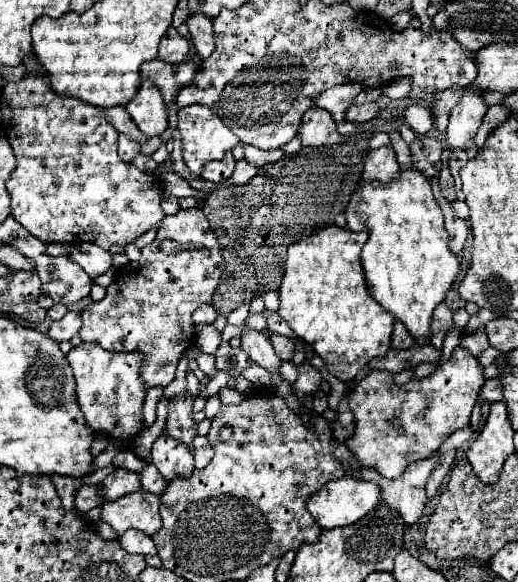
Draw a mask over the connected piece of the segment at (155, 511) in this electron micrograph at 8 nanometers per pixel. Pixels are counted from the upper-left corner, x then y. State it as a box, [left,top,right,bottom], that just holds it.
[101,489,161,535]

